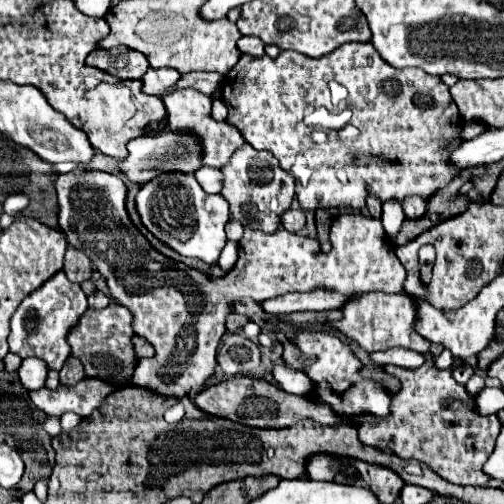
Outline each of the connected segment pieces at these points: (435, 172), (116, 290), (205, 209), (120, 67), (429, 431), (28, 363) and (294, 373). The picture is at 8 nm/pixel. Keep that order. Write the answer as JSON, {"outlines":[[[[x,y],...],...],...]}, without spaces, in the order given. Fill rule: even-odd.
{"outlines":[[[[351,42],[351,44],[341,44],[337,50],[333,50],[331,54],[327,56],[319,56],[319,58],[309,58],[309,56],[303,56],[299,52],[281,52],[277,58],[269,58],[269,56],[259,56],[259,58],[253,58],[249,54],[241,54],[239,62],[233,66],[233,70],[223,78],[223,84],[221,84],[221,90],[223,90],[223,102],[225,106],[229,108],[229,116],[227,116],[227,122],[231,126],[235,126],[241,136],[245,138],[245,142],[249,142],[253,148],[257,150],[269,150],[273,152],[273,156],[281,162],[281,168],[285,172],[291,172],[291,166],[295,164],[295,156],[297,154],[303,154],[309,162],[309,168],[313,170],[313,176],[311,176],[311,182],[307,186],[295,186],[295,192],[297,192],[297,200],[301,204],[303,210],[317,210],[317,208],[339,208],[339,206],[351,206],[351,208],[365,208],[365,198],[369,194],[375,194],[381,202],[385,200],[391,200],[391,198],[397,198],[397,200],[403,200],[407,196],[421,196],[421,198],[429,198],[433,196],[433,192],[437,192],[439,188],[443,188],[445,184],[449,184],[459,172],[453,170],[449,166],[449,152],[453,148],[457,148],[457,144],[461,144],[461,138],[459,138],[459,132],[463,128],[463,120],[457,112],[457,106],[453,104],[451,100],[451,94],[449,94],[449,88],[441,82],[439,76],[431,76],[427,74],[425,70],[421,68],[405,68],[405,70],[397,70],[389,64],[385,64],[385,60],[381,60],[381,56],[377,54],[377,50],[373,48],[371,42]],[[319,106],[325,106],[331,114],[337,114],[337,112],[343,112],[343,110],[351,110],[351,120],[349,120],[349,132],[351,128],[355,128],[353,132],[357,132],[353,138],[345,136],[329,136],[329,142],[323,142],[323,144],[313,144],[311,142],[311,128],[305,124],[305,117],[307,114],[312,114],[313,110]]],[[[69,172],[57,176],[57,196],[59,196],[59,226],[65,234],[67,242],[73,248],[83,250],[97,272],[107,278],[111,296],[125,308],[129,308],[135,316],[133,328],[137,336],[145,338],[153,348],[155,356],[141,358],[139,366],[133,374],[133,384],[137,388],[151,390],[159,396],[183,398],[197,394],[207,388],[207,382],[215,378],[215,354],[225,334],[225,318],[229,314],[229,302],[239,298],[251,298],[255,302],[263,302],[289,292],[309,292],[309,288],[325,286],[345,294],[359,292],[401,292],[405,280],[405,268],[397,260],[393,246],[387,240],[381,220],[363,216],[363,214],[343,214],[337,216],[331,224],[331,250],[321,252],[319,242],[315,238],[289,234],[287,230],[277,230],[273,234],[265,234],[261,230],[245,228],[245,234],[239,242],[239,260],[225,278],[209,278],[193,268],[181,268],[177,262],[163,258],[159,252],[151,248],[151,244],[143,238],[143,234],[129,222],[125,212],[125,184],[119,176],[107,172]]],[[[175,174],[147,182],[137,192],[135,206],[143,226],[177,254],[203,260],[209,266],[217,264],[219,254],[227,244],[225,224],[229,220],[229,204],[225,204],[223,196],[205,194],[195,178]]],[[[121,46],[111,50],[97,48],[89,52],[85,64],[109,72],[117,78],[141,78],[145,74],[145,68],[149,68],[149,62],[145,60],[145,56],[141,56],[141,52]]],[[[433,358],[415,370],[399,366],[387,366],[385,370],[397,376],[401,382],[401,392],[391,394],[393,418],[389,418],[385,424],[377,424],[377,420],[361,420],[361,424],[357,424],[361,442],[379,448],[391,448],[403,460],[415,458],[433,468],[447,482],[485,486],[489,476],[485,476],[481,468],[491,456],[495,438],[501,430],[497,416],[477,416],[469,408],[471,396],[467,394],[465,386],[453,380],[451,368],[437,370],[433,366]],[[447,396],[455,400],[449,408],[443,408],[441,400]]],[[[37,358],[23,360],[23,362],[21,362],[21,368],[19,368],[19,378],[21,378],[21,384],[23,384],[27,390],[43,388],[43,386],[45,386],[45,378],[47,378],[47,368],[45,368],[45,364],[41,364],[41,360],[37,360]]],[[[279,362],[271,368],[271,374],[273,374],[273,380],[277,382],[277,386],[283,390],[283,392],[289,392],[289,394],[311,394],[313,392],[313,384],[311,380],[297,368],[285,364],[285,362]]]]}

